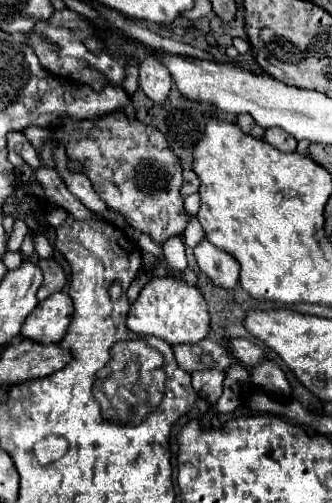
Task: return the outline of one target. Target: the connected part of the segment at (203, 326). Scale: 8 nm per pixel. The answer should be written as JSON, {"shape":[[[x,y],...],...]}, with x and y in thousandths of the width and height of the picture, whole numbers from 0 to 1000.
{"shape":[[[467,549],[461,557],[449,557],[431,569],[419,592],[407,596],[383,628],[383,648],[395,660],[431,664],[431,668],[473,668],[509,680],[515,688],[587,684],[611,676],[630,660],[630,644],[636,644],[636,632],[630,632],[630,616],[611,584],[593,573],[563,569],[557,561],[515,549]]]}

